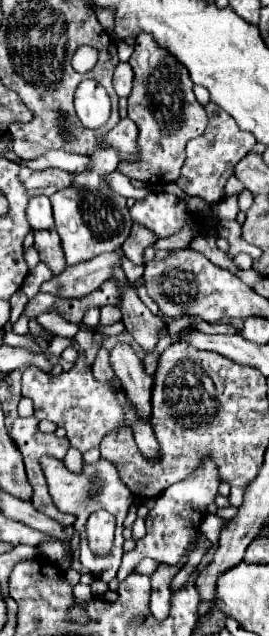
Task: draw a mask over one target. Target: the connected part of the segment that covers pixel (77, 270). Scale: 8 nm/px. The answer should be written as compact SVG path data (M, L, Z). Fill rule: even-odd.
M114 252L100 254L90 262L78 262L78 266L66 266L66 270L40 286L40 292L48 292L60 298L82 298L104 280L112 276L112 266L120 264Z

